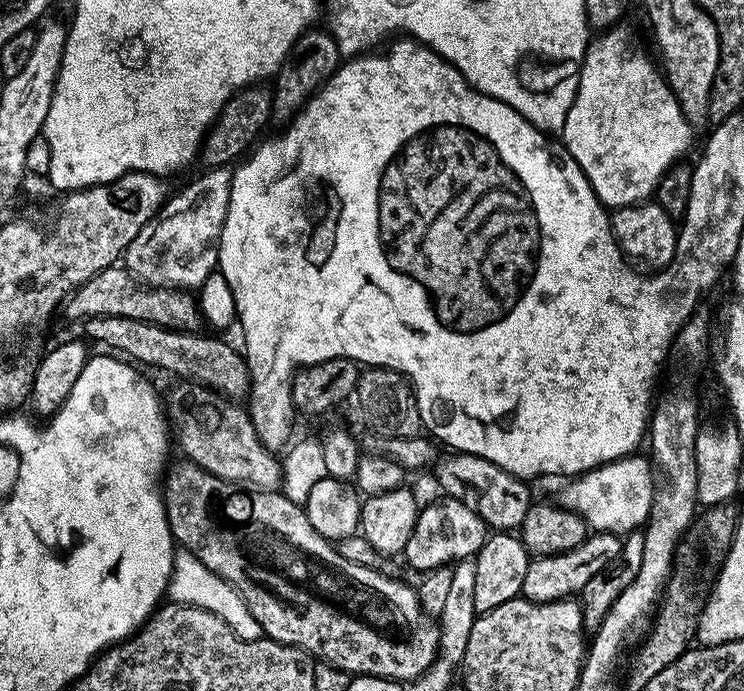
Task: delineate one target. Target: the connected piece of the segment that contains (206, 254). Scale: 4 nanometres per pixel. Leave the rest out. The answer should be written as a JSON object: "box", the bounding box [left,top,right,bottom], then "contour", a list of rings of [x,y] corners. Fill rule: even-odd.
{"box":[122,166,232,290],"contour":[[[224,166],[205,171],[205,173],[205,176],[198,177],[189,188],[184,188],[177,196],[175,193],[171,198],[165,200],[163,208],[156,213],[149,224],[142,226],[142,230],[138,230],[138,238],[134,238],[134,242],[130,242],[130,246],[125,250],[122,257],[123,267],[127,268],[128,273],[136,277],[139,283],[149,288],[183,288],[185,290],[196,290],[199,289],[200,285],[206,282],[208,276],[213,275],[213,273],[217,271],[218,261],[220,259],[220,235],[222,234],[222,226],[226,222],[226,210],[230,204],[230,182],[232,181],[232,173]],[[152,232],[156,232],[157,252],[152,252]]]}

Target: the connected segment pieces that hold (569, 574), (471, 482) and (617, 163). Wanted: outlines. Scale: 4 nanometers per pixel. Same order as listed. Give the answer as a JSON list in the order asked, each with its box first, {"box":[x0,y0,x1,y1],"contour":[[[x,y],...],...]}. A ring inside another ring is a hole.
[{"box":[520,532,622,604],"contour":[[[592,532],[574,550],[566,550],[557,556],[537,556],[529,559],[526,578],[522,581],[520,596],[533,600],[535,604],[545,604],[565,598],[575,597],[614,558],[618,558],[622,540],[614,532]]]},{"box":[434,451,534,532],"contour":[[[453,451],[452,456],[437,459],[434,465],[436,480],[440,483],[441,493],[453,500],[460,500],[478,518],[482,518],[489,529],[498,532],[512,532],[519,529],[526,518],[526,510],[534,503],[534,496],[527,483],[520,477],[510,474],[506,468],[499,468],[481,456],[471,456],[469,452]]]},{"box":[562,26,694,210],"contour":[[[613,26],[601,31],[589,43],[580,64],[580,81],[576,97],[566,114],[562,143],[578,162],[582,174],[590,182],[600,203],[609,210],[625,208],[647,201],[655,193],[660,179],[677,162],[685,159],[692,144],[694,129],[682,114],[661,69],[648,57],[648,52],[636,41],[636,36],[625,26]]]}]

